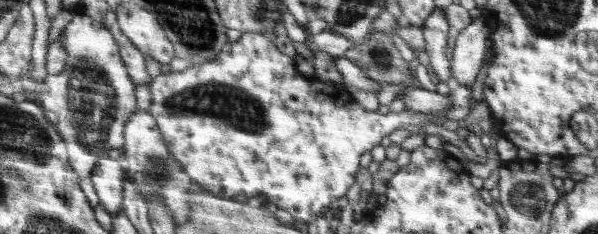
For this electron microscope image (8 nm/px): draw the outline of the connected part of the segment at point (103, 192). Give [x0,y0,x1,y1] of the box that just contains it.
[89,156,124,216]

